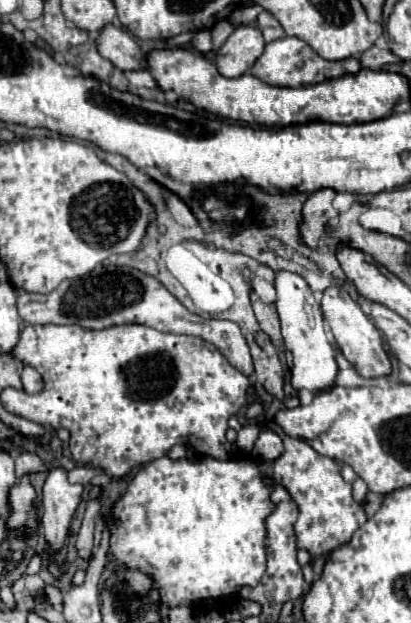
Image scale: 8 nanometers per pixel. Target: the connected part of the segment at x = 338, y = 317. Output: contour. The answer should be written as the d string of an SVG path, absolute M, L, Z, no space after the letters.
M339 287L325 289L323 299L321 299L321 309L323 309L323 317L325 317L327 325L331 327L335 343L339 345L345 359L357 369L357 373L363 379L391 375L393 367L391 367L391 359L389 359L387 351L383 349L383 333L375 327L373 319L363 313L363 309L351 299L351 295L345 289L339 289Z

